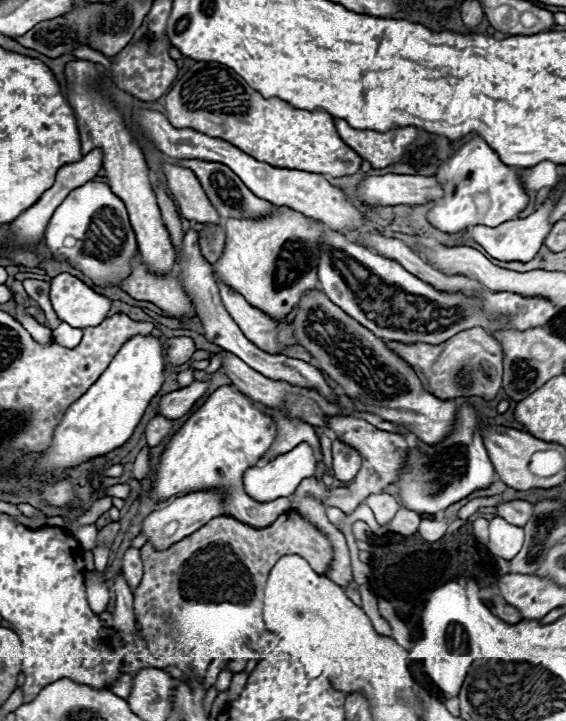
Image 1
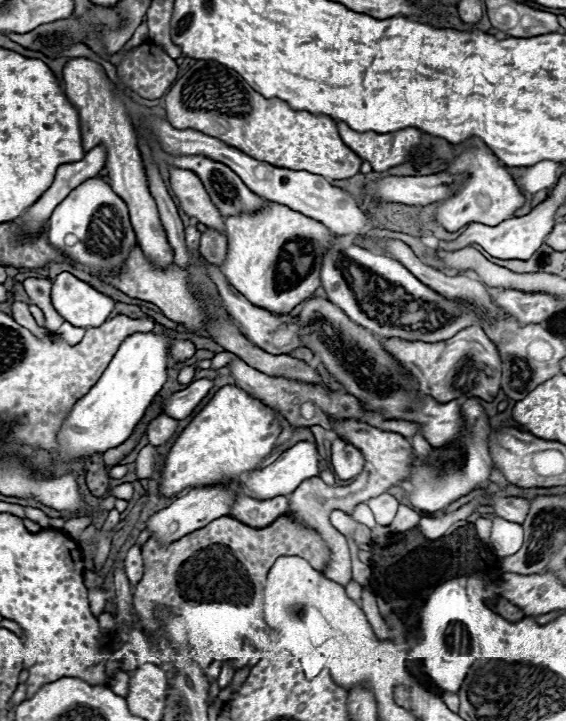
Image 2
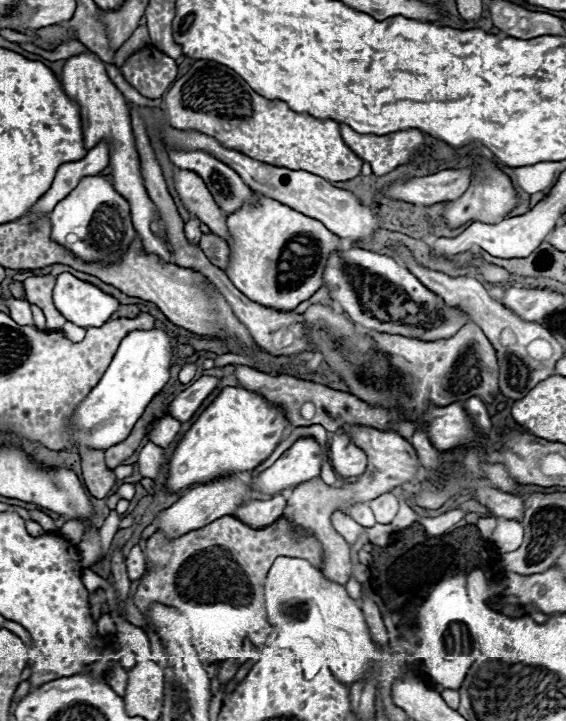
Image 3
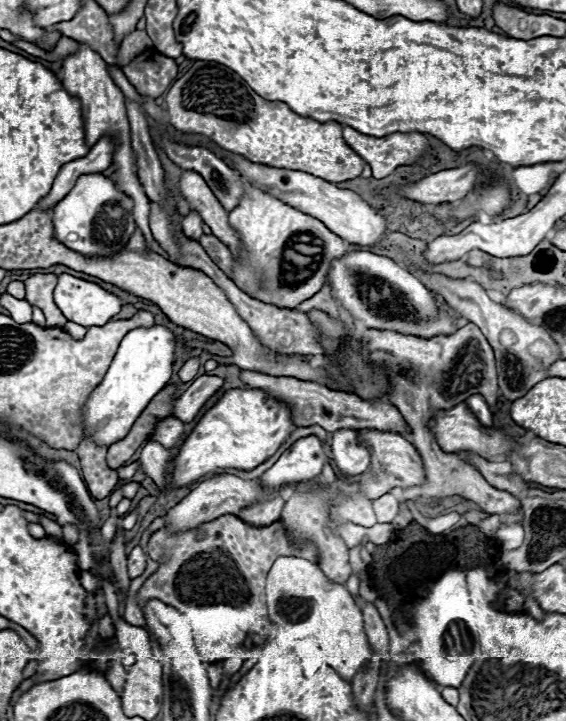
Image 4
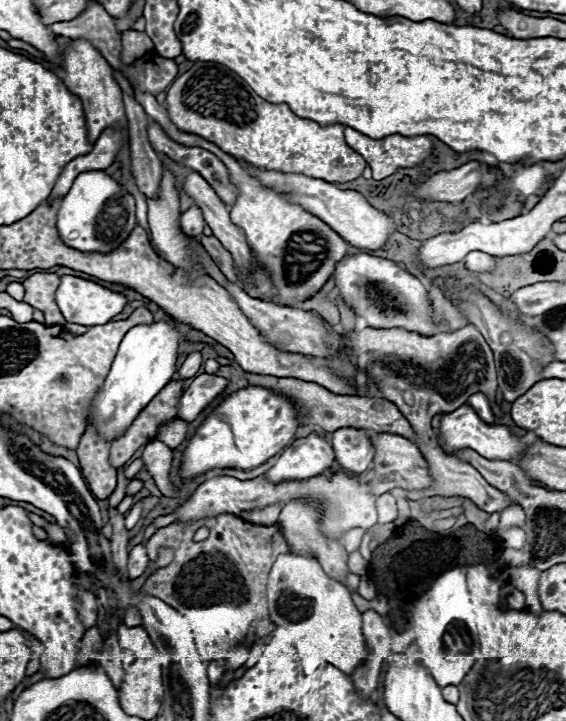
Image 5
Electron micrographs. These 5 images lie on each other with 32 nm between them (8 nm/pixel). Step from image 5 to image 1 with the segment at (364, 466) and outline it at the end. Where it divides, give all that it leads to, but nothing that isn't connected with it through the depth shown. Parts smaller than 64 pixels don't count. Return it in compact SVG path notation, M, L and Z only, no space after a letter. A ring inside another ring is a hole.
M334 440L332 444L332 456L334 456L334 466L332 466L332 474L336 480L340 482L350 482L354 480L354 476L360 470L362 458L356 450L352 450L350 446L344 446L342 442Z

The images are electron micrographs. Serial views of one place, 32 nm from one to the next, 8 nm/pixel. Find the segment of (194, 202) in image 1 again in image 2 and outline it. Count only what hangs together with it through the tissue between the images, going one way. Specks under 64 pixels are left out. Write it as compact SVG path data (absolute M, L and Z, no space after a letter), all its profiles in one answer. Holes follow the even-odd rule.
M170 166L168 174L170 174L172 192L178 198L186 216L194 218L206 226L224 230L224 218L220 216L216 206L212 206L212 200L208 198L200 178L196 178L196 174L192 170L176 168L176 166Z

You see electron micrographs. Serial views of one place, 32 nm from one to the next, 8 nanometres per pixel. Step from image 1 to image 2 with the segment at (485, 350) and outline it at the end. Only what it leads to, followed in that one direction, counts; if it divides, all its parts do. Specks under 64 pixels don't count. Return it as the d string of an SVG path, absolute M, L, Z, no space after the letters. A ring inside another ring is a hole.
M480 326L460 330L456 336L444 342L404 342L400 338L380 338L382 346L418 380L420 394L428 394L438 402L450 402L456 398L478 396L492 402L500 390L502 362L498 346L486 336Z

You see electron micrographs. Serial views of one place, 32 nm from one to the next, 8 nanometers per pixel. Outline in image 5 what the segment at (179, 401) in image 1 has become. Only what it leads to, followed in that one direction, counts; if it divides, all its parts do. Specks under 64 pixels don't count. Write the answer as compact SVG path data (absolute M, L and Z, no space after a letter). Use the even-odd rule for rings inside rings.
M210 374L196 376L178 402L178 418L192 422L224 390L226 384L228 382L220 376Z

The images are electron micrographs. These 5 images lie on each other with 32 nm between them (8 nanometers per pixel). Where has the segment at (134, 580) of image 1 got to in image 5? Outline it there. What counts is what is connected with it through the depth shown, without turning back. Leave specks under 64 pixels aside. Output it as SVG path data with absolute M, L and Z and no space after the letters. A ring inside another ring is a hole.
M142 544L134 546L132 552L128 554L128 576L130 578L138 578L142 576L142 572L148 566L148 556L146 556L146 548Z

